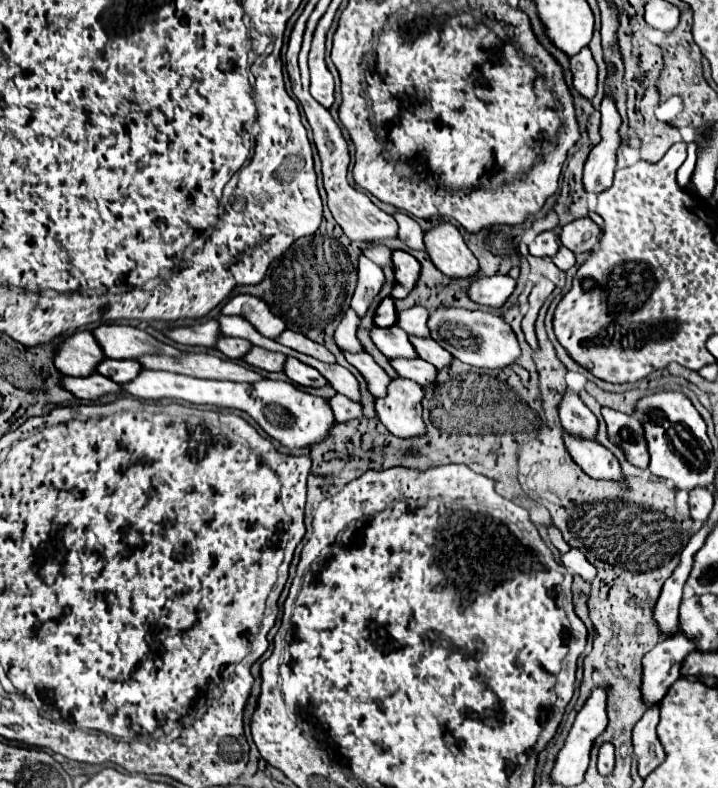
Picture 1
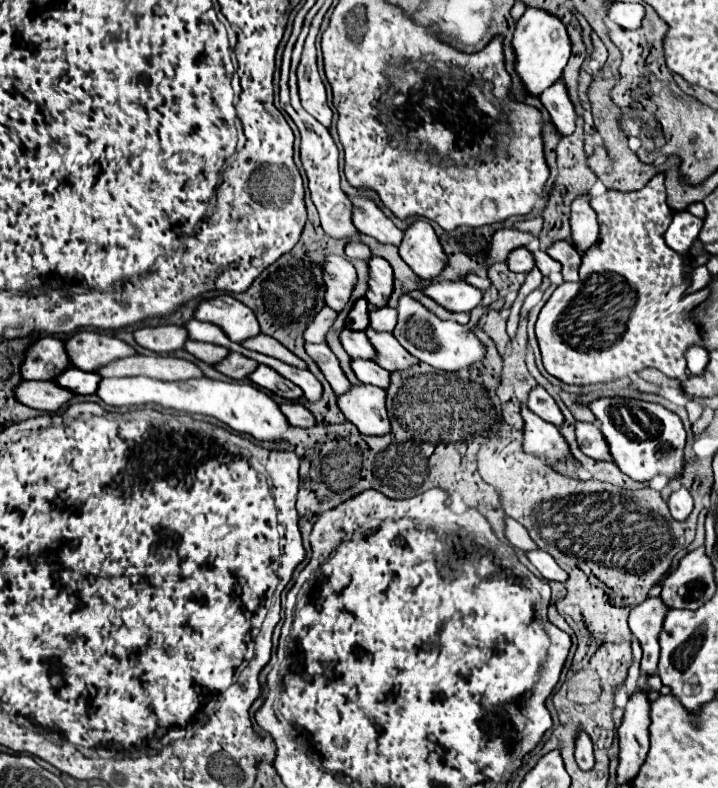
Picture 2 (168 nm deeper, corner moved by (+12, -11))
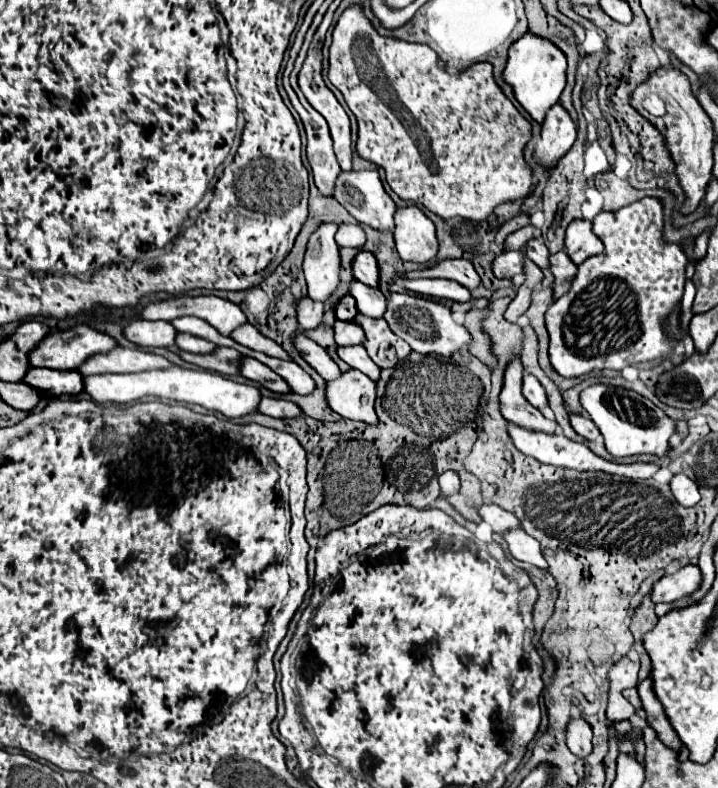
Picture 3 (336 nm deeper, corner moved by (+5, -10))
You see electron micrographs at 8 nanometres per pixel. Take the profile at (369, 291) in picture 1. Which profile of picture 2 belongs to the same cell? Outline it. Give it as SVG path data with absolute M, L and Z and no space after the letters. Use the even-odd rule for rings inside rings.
M326 256L326 260L322 262L322 280L326 286L324 302L332 310L340 312L348 304L350 292L356 284L354 266L342 256Z

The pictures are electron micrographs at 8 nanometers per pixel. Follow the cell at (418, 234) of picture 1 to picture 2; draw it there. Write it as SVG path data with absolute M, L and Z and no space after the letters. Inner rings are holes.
M350 196L352 200L352 224L358 232L376 238L378 242L388 242L400 246L402 230L378 208L378 204L364 196Z

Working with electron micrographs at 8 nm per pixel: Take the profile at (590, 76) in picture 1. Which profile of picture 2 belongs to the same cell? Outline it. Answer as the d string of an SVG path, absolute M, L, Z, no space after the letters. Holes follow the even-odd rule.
M558 80L556 84L552 84L552 88L542 92L540 102L548 110L550 120L556 126L556 132L560 136L570 136L574 132L576 114L574 114L574 106L568 98L568 92L564 88L564 82Z

